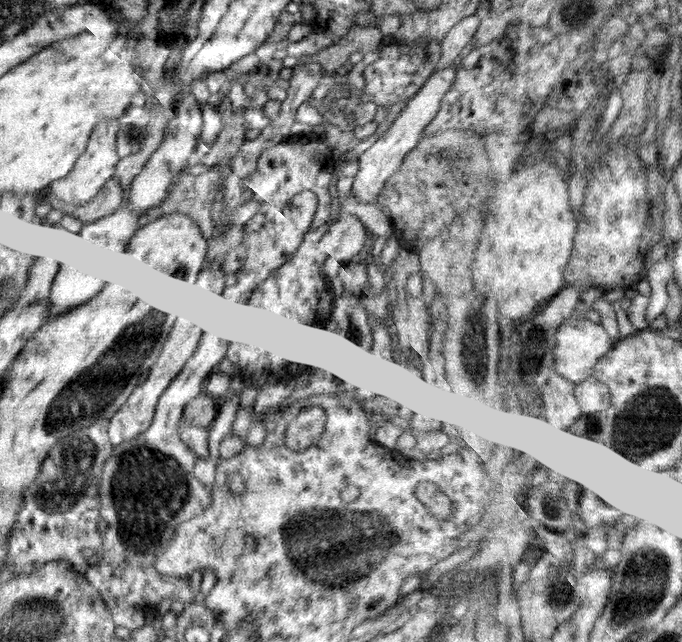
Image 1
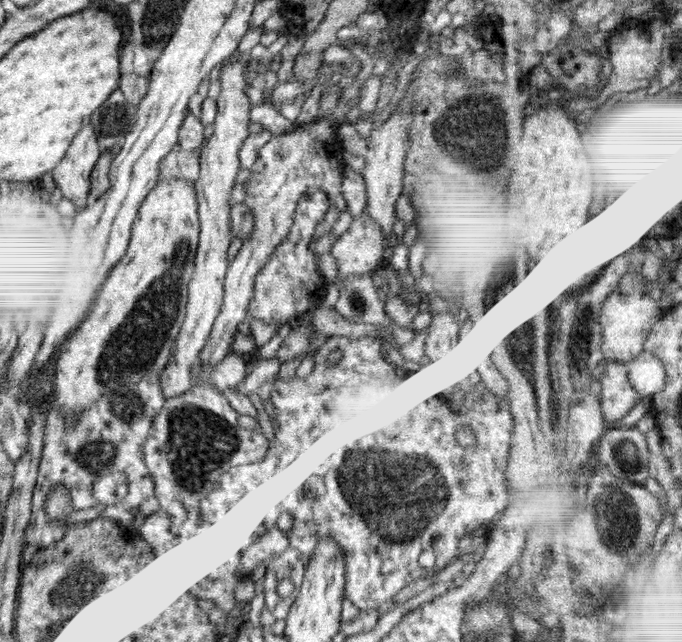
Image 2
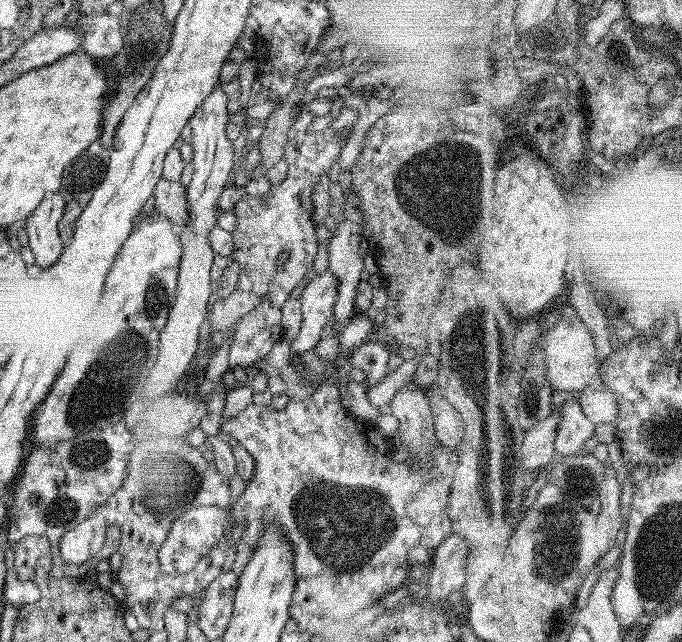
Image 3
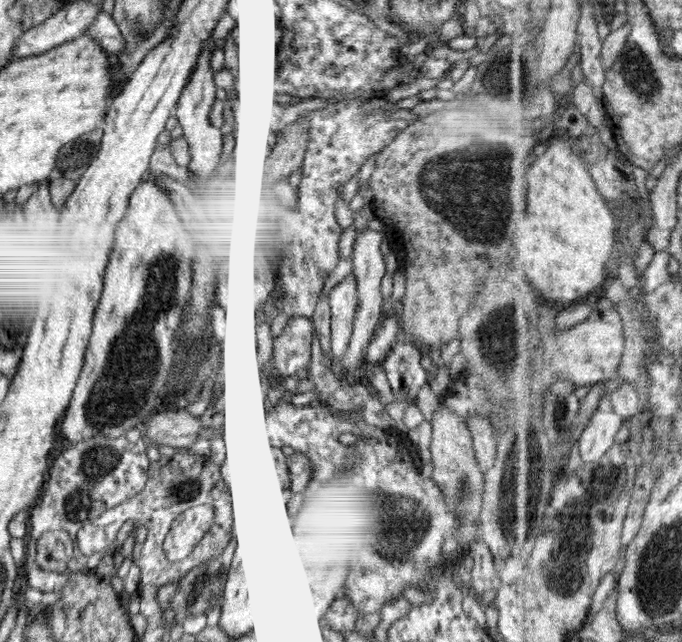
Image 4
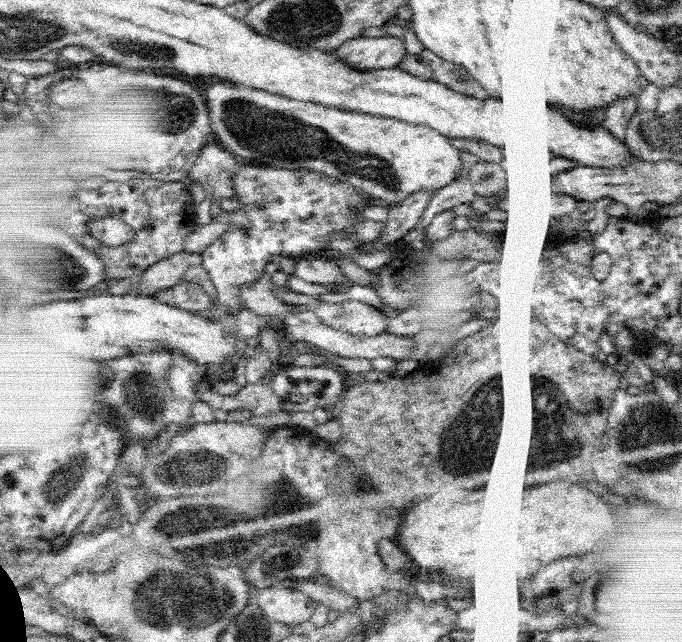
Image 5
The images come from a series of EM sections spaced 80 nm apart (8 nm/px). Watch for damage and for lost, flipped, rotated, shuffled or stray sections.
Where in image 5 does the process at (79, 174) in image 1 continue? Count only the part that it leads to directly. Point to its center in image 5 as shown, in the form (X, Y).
(365, 55)

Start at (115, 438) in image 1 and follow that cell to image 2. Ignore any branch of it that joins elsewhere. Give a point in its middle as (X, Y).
(220, 164)

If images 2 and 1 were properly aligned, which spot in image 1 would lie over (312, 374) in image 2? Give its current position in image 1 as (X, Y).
(282, 431)

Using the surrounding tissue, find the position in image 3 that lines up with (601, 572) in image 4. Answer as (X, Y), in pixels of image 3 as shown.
(597, 559)

